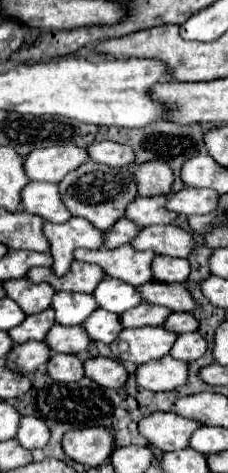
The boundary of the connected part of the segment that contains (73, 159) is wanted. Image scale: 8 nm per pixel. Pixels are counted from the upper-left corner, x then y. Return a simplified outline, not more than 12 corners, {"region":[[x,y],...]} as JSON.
{"region":[[77,146],[37,148],[25,158],[29,180],[59,182],[85,164]]}

